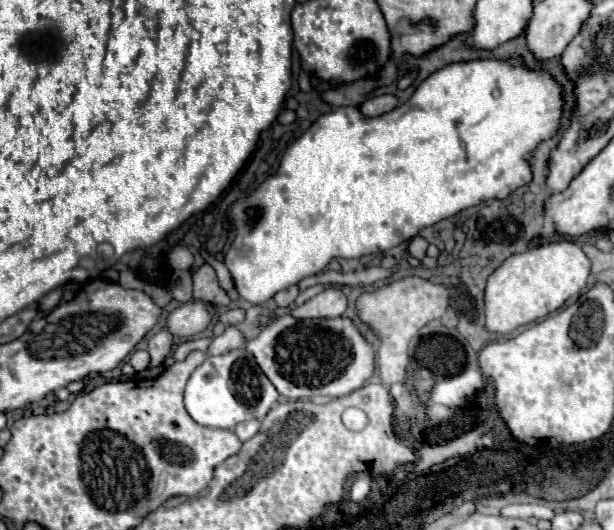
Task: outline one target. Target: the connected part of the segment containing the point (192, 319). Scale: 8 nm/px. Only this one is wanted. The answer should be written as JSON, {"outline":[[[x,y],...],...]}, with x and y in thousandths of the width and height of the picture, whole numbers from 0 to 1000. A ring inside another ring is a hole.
{"outline":[[[309,568],[274,594],[267,621],[287,640],[303,640],[329,628],[342,613],[342,606],[345,591],[339,587],[339,575],[329,568]]]}

